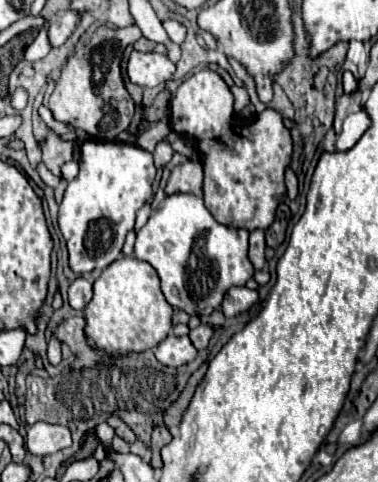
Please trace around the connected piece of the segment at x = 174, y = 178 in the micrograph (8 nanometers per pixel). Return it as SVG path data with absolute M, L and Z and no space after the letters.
M183 162L171 170L169 182L165 186L167 194L177 194L177 192L189 192L195 196L201 196L201 164L199 162Z

